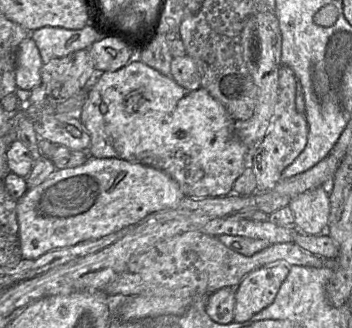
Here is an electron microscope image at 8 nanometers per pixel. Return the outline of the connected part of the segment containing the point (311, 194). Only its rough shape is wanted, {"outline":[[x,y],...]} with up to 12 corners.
{"outline":[[327,186],[291,197],[294,226],[308,235],[326,231]]}

